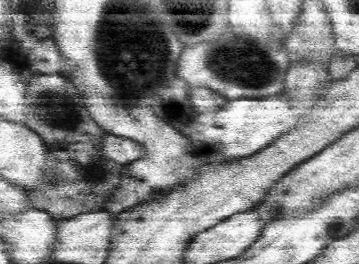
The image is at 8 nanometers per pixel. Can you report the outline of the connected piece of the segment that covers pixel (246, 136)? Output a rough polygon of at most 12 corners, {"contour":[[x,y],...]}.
{"contour":[[287,95],[239,98],[182,133],[224,157],[270,145],[296,117]]}

